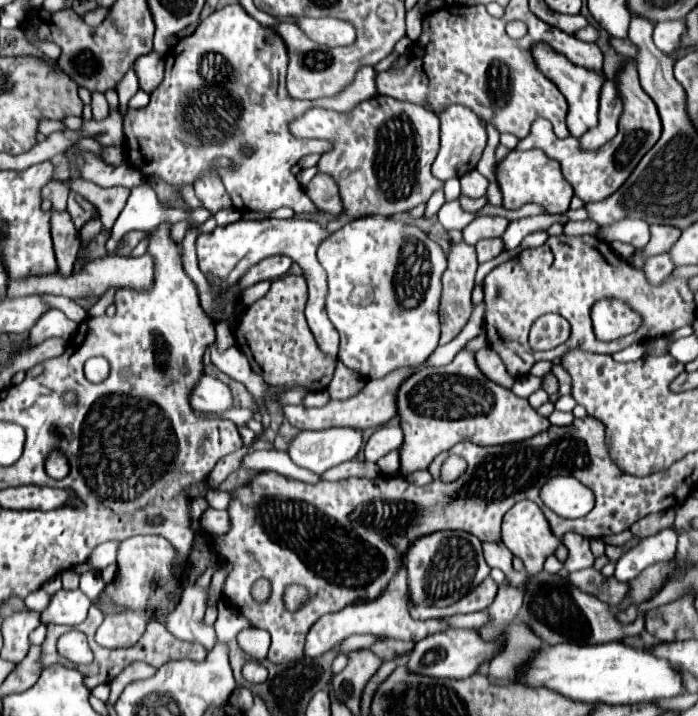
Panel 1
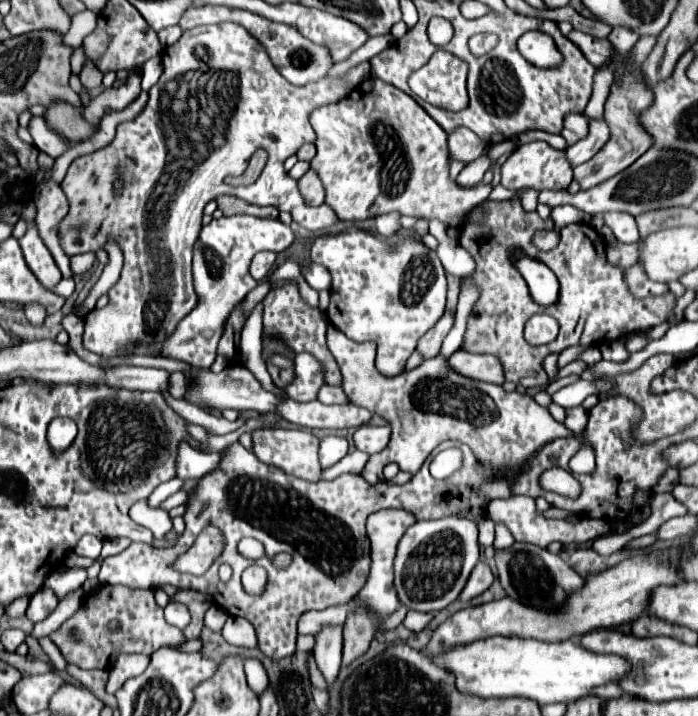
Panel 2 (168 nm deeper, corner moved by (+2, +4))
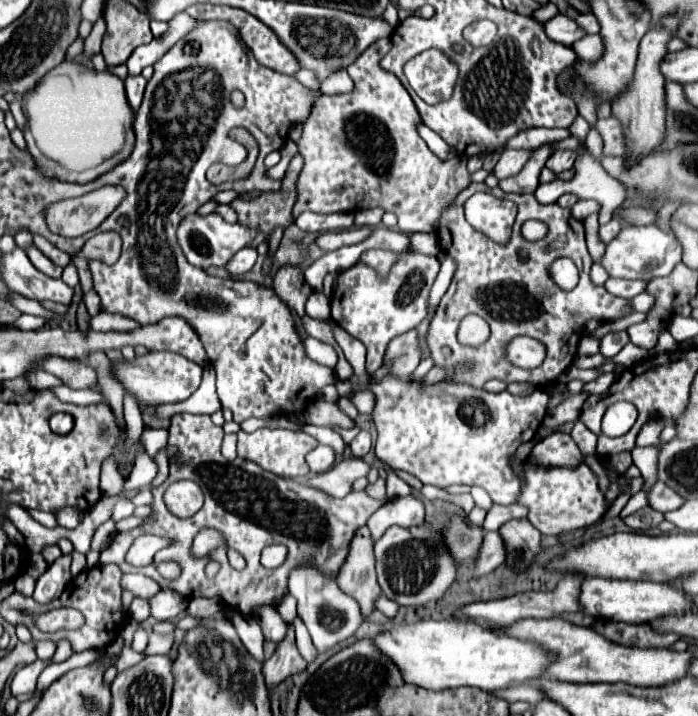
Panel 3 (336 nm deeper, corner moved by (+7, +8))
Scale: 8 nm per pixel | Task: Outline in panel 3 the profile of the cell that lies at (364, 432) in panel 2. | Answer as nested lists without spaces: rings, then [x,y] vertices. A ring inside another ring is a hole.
[[[361,430],[361,432],[353,438],[353,442],[351,442],[349,446],[351,446],[351,450],[353,450],[353,456],[357,456],[357,458],[365,456],[365,454],[371,450],[371,436],[369,436],[369,432],[367,432],[367,430]]]

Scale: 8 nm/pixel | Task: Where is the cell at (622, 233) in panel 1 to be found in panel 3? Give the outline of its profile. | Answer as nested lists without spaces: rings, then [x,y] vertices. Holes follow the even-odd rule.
[[[613,218],[609,224],[605,224],[605,226],[599,228],[599,236],[601,236],[603,242],[611,242],[619,232],[621,232],[621,224],[619,224],[619,220],[615,220],[615,218]]]

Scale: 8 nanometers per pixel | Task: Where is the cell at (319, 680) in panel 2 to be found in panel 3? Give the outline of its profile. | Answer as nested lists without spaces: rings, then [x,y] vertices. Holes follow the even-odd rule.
[[[297,618],[293,622],[295,626],[295,638],[297,638],[297,648],[299,648],[299,654],[307,660],[307,662],[313,662],[317,658],[317,650],[313,648],[313,642],[311,642],[311,636],[305,628],[305,624],[301,624],[301,620]]]

